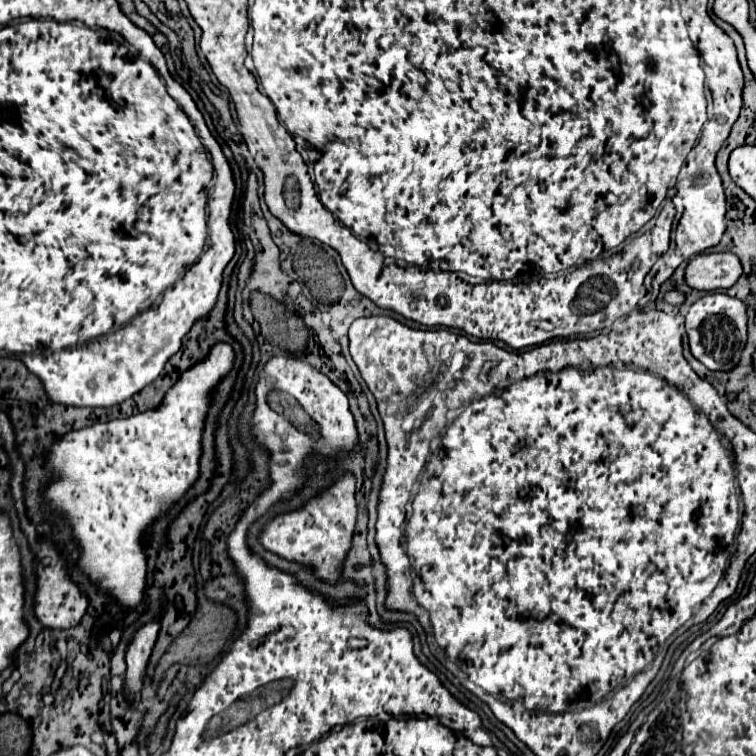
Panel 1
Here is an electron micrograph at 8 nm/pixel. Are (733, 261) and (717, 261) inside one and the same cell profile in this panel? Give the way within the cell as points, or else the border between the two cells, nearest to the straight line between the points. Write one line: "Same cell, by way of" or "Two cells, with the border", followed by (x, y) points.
Same cell, by way of (725, 258)

